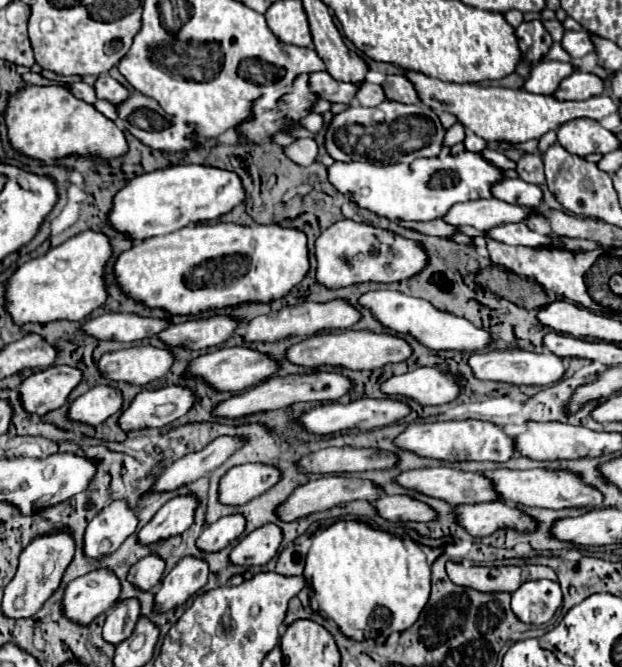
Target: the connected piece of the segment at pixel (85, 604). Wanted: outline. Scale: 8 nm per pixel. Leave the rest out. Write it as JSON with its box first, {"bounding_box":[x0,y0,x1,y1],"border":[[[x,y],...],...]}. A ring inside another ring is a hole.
{"bounding_box":[63,569,121,627],"border":[[[107,569],[91,571],[65,587],[63,593],[63,615],[87,627],[97,615],[103,615],[113,609],[119,599],[121,583]]]}

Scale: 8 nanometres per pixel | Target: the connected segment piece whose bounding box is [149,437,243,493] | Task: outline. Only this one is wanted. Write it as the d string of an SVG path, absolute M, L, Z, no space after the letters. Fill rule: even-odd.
M219 437L213 443L209 443L203 451L189 453L181 459L177 459L173 465L169 465L159 479L153 483L149 493L165 493L165 491L177 491L183 485L189 485L197 481L199 477L211 473L217 469L231 453L235 453L243 445L237 437Z

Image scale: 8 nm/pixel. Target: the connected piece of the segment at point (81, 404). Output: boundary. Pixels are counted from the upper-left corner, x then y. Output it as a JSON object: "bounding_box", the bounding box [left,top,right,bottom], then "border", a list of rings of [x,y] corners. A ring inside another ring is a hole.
{"bounding_box":[67,385,121,427],"border":[[[99,385],[89,389],[85,395],[77,397],[67,411],[67,417],[75,423],[85,423],[95,427],[103,423],[107,417],[121,409],[121,393],[109,385]]]}

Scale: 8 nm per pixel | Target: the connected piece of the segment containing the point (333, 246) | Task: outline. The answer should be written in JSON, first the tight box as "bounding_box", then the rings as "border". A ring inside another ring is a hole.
{"bounding_box":[315,221,427,289],"border":[[[337,221],[327,231],[323,231],[315,241],[315,259],[317,259],[315,279],[319,285],[327,289],[341,289],[369,281],[373,283],[403,281],[417,275],[427,265],[427,257],[415,241],[355,221]]]}

